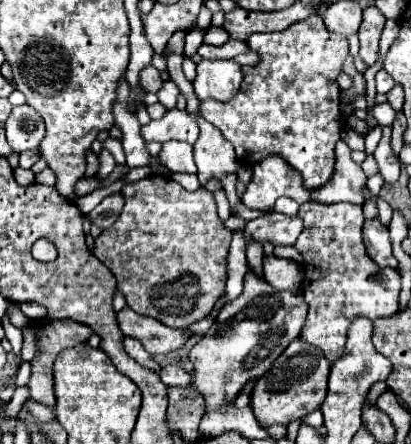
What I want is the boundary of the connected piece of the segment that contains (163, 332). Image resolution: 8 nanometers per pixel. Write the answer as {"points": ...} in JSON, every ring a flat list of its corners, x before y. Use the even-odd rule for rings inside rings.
{"points":[[124,307,118,313,118,325,126,337,138,339,152,355,172,353,192,337,188,329,170,329,160,321,154,321,154,317,134,313,130,307]]}

